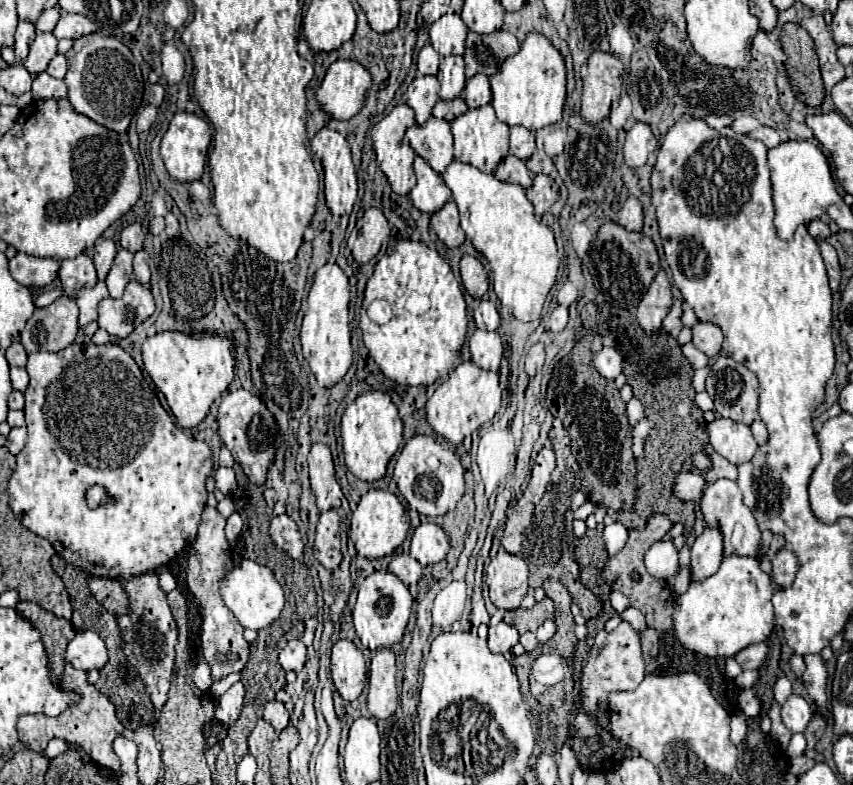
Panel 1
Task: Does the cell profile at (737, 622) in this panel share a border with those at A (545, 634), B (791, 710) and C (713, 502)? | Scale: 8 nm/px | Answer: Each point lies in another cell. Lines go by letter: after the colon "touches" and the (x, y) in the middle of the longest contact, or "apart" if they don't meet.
A: apart
B: apart
C: touches (740, 555)

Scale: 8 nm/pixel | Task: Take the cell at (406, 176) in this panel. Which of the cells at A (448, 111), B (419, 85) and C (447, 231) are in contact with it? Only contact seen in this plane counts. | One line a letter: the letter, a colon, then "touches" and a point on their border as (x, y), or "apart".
A: apart
B: touches (411, 109)
C: apart

